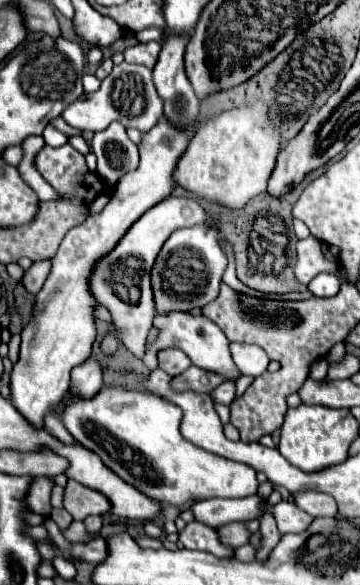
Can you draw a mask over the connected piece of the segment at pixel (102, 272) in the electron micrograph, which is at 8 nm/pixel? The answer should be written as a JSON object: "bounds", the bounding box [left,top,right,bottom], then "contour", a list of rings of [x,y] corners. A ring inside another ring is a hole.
{"bounds":[89,196,207,359],"contour":[[[169,196],[149,208],[119,240],[119,244],[105,256],[99,258],[91,276],[89,276],[89,292],[93,298],[105,306],[113,322],[119,326],[123,344],[142,359],[145,354],[145,338],[149,328],[153,326],[155,318],[155,306],[153,306],[153,292],[151,292],[151,282],[149,282],[149,272],[151,266],[165,244],[165,240],[171,236],[173,230],[177,228],[187,228],[187,226],[199,226],[205,224],[207,216],[205,210],[191,198],[175,198]]]}

